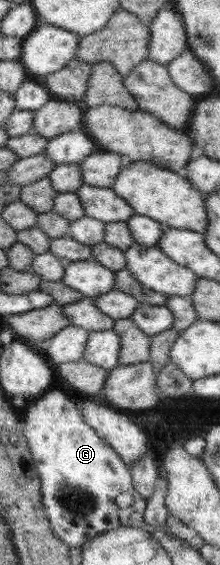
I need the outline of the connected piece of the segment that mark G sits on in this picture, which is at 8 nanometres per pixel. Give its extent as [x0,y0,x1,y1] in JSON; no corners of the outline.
[23,387,147,548]

